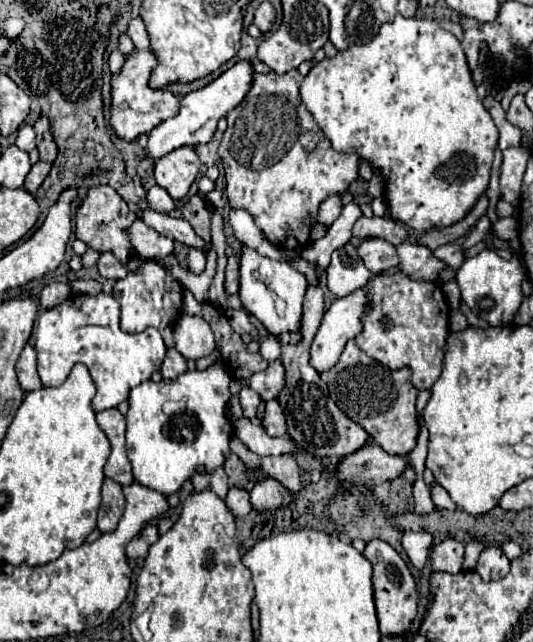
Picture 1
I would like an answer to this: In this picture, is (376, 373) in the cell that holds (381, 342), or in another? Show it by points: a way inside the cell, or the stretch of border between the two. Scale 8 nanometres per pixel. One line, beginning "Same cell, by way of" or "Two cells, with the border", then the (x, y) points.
Two cells, with the border (355, 339), (356, 344), (370, 358), (377, 360), (380, 364), (390, 368), (390, 370), (410, 368), (412, 371), (411, 381), (413, 381), (414, 386)

